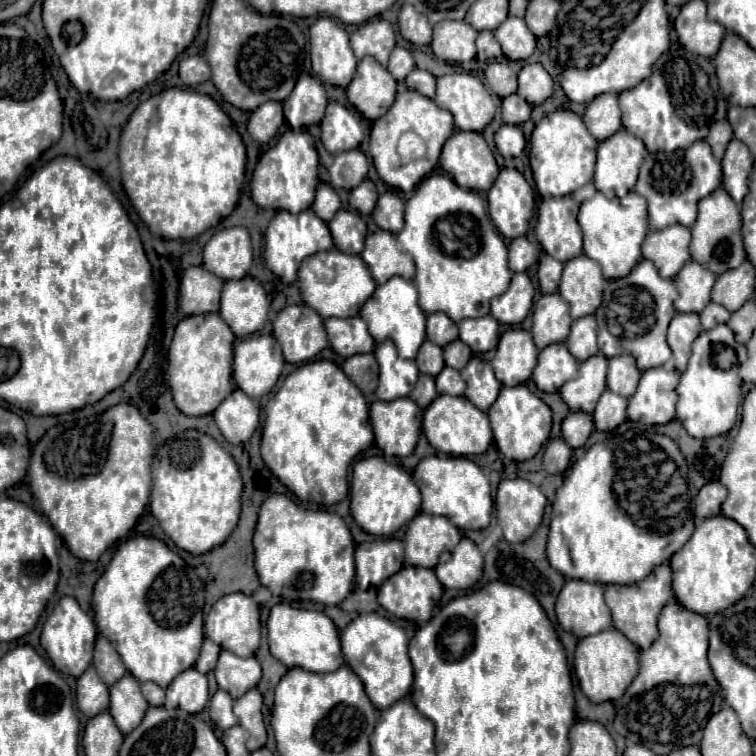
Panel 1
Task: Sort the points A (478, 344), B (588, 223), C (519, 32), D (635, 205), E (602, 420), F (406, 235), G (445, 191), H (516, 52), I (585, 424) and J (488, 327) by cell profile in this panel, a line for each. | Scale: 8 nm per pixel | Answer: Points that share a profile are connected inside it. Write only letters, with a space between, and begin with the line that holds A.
A J
B D
C H
E
F G
I

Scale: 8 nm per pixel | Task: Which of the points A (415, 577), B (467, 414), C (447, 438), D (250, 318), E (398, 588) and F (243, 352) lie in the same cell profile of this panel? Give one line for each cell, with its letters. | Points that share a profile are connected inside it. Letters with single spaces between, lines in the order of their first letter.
A E
B C
D
F

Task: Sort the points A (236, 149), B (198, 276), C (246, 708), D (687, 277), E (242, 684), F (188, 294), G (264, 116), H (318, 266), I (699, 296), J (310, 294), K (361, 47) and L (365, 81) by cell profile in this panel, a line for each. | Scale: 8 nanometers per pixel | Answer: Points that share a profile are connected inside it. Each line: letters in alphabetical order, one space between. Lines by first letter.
A
B F
C
D I
E
G
H J
K
L

